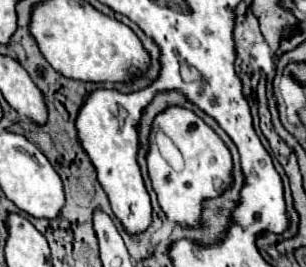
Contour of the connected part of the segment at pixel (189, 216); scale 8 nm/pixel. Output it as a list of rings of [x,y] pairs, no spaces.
[[[167,108],[163,114],[155,118],[157,128],[173,140],[173,144],[179,148],[185,160],[183,172],[175,172],[159,154],[157,144],[151,138],[151,148],[147,154],[147,166],[149,176],[153,182],[153,190],[157,192],[157,200],[167,214],[167,218],[173,224],[179,224],[181,228],[199,228],[201,226],[201,210],[203,200],[217,198],[225,190],[233,186],[233,158],[229,148],[223,144],[223,140],[191,110],[187,108]]]

